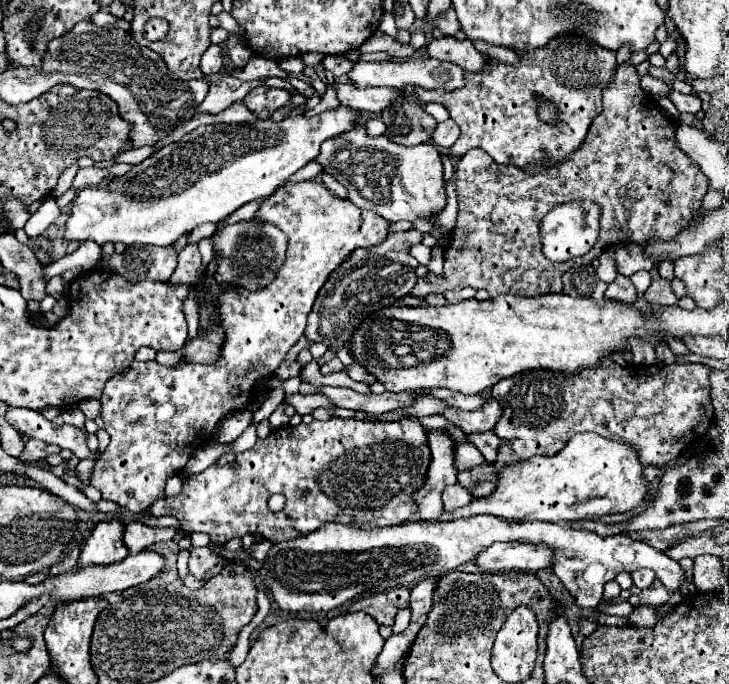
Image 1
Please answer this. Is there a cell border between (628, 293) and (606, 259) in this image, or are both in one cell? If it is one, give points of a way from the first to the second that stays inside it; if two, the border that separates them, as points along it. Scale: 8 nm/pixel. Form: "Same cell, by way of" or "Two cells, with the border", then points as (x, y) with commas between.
Two cells, with the border (607, 286), (610, 285), (610, 283), (613, 283), (614, 279), (616, 279), (616, 277), (619, 274)

